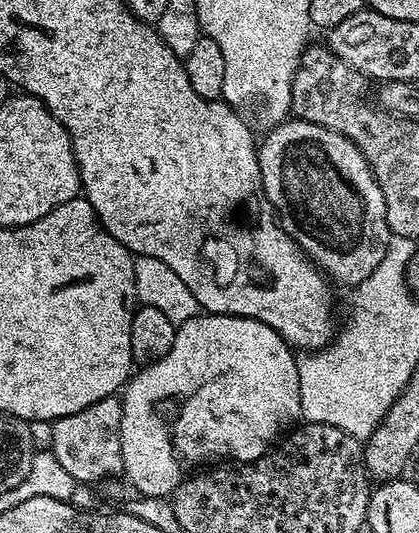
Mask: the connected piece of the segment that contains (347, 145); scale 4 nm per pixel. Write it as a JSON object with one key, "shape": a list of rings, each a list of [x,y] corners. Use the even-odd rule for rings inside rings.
{"shape":[[[289,117],[265,135],[268,136],[259,140],[256,152],[258,169],[262,169],[264,196],[278,216],[281,229],[333,284],[345,283],[348,289],[354,289],[366,281],[378,265],[382,265],[382,257],[386,257],[386,249],[394,238],[386,221],[386,201],[382,197],[382,189],[366,157],[362,157],[358,145],[344,135],[305,119]]]}

